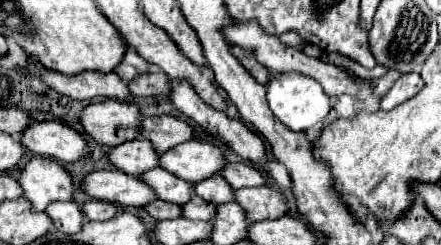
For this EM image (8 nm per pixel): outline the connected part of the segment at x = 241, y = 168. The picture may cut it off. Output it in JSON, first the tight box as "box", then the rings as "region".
{"box":[221,164,267,188],"region":[[[227,164],[221,172],[221,176],[235,188],[247,188],[247,186],[261,186],[267,182],[265,174],[251,166],[251,164]]]}

